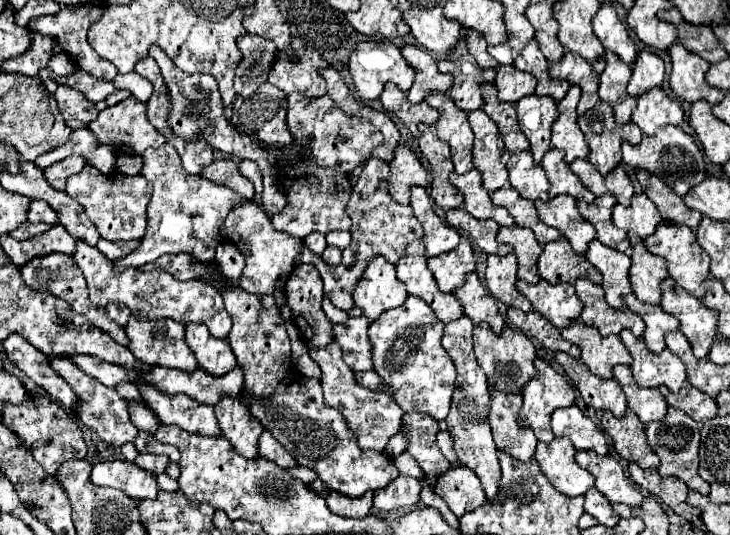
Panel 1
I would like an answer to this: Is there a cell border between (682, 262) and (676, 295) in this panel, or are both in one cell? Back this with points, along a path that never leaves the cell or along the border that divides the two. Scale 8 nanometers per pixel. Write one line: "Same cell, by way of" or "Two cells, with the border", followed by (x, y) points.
Two cells, with the border (670, 277), (672, 277), (680, 286), (682, 286), (682, 288), (684, 288), (684, 290), (686, 290), (688, 294), (694, 296), (694, 298), (703, 299)

